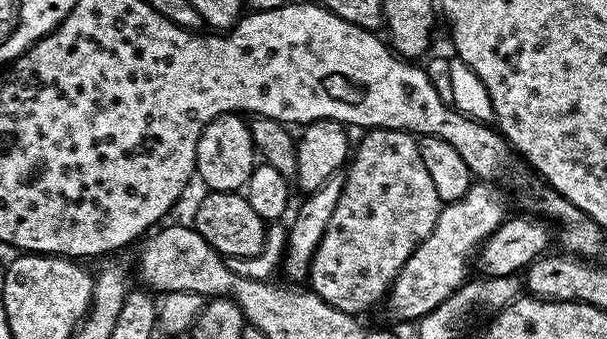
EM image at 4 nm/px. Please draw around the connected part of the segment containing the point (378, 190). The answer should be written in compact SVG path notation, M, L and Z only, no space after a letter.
M370 129L364 136L365 138L358 145L356 142L355 148L352 150L351 160L348 162L347 172L345 173L343 195L339 195L339 203L335 203L335 215L331 215L331 223L327 223L327 231L323 231L323 239L315 251L307 278L313 292L320 295L327 303L331 303L331 307L354 315L362 315L361 313L367 312L372 305L377 305L380 301L382 304L386 300L389 290L393 288L393 281L403 267L403 263L407 263L407 259L411 259L415 247L419 247L419 243L423 243L423 239L427 239L427 235L433 233L443 204L439 199L439 191L435 191L435 182L431 180L431 174L427 172L427 166L423 164L420 140L414 134L405 133L402 129Z

